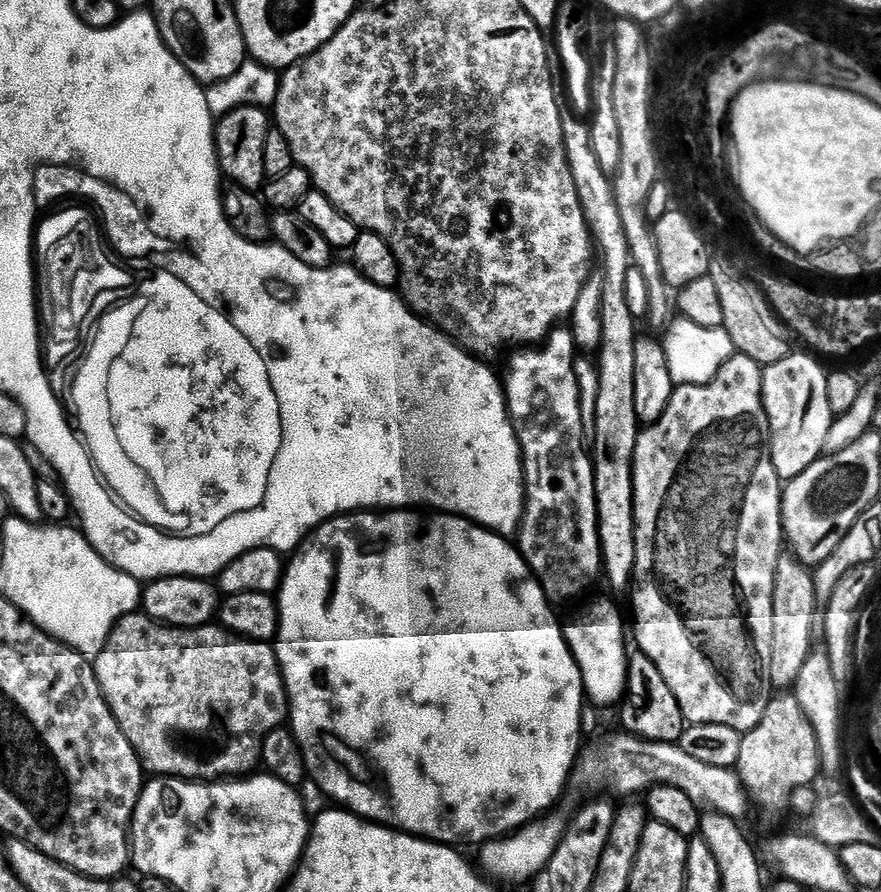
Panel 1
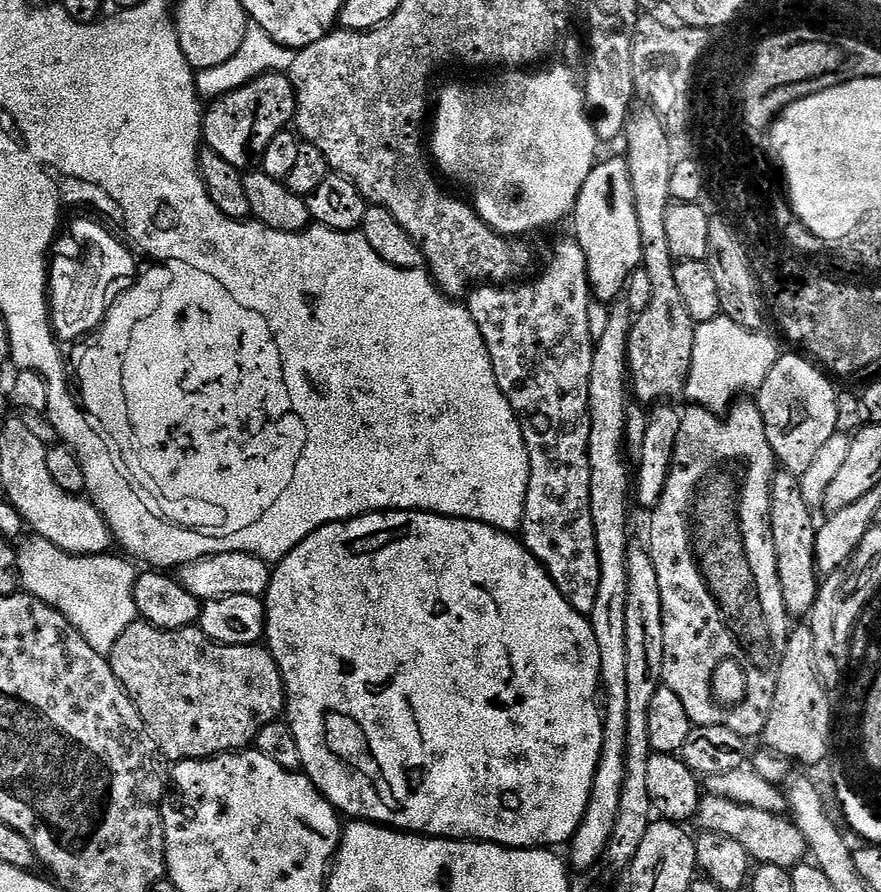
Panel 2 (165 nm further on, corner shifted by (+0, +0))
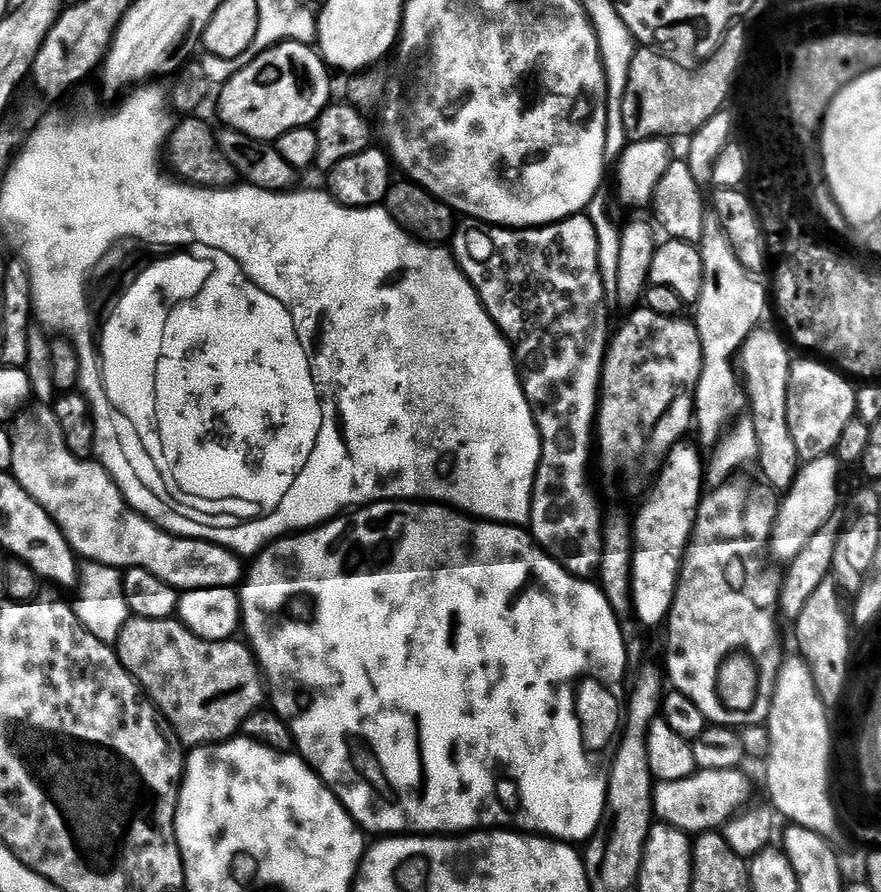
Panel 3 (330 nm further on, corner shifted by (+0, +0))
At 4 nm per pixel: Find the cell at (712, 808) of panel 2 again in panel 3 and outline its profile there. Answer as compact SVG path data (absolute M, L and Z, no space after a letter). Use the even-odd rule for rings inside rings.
M702 768L690 778L684 778L682 782L657 783L652 797L655 815L671 828L689 834L723 829L724 825L745 807L743 804L752 796L752 784L742 773L740 768L730 770Z

